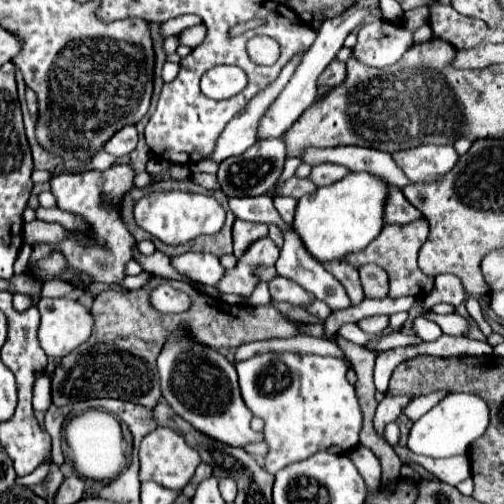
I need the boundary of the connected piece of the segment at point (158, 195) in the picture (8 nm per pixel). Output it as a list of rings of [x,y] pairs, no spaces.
[[[185,190],[147,192],[143,198],[139,198],[135,202],[133,216],[135,216],[135,222],[143,230],[151,232],[155,238],[159,238],[167,244],[181,244],[181,242],[187,242],[201,234],[215,234],[221,230],[221,226],[225,222],[225,210],[221,208],[221,204],[215,198],[185,192]]]

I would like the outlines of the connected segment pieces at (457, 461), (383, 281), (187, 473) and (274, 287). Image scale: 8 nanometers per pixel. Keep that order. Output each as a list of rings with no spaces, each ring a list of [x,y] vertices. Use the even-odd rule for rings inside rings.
[[[397,445],[393,449],[403,462],[421,464],[425,470],[435,474],[441,482],[447,482],[447,484],[455,486],[461,480],[471,476],[471,466],[469,466],[469,460],[465,456],[451,456],[451,458],[435,460],[435,458],[413,454],[407,447],[401,445]]]
[[[365,264],[359,268],[363,292],[367,298],[385,298],[389,292],[387,272],[377,264]]]
[[[155,428],[153,432],[149,432],[139,448],[139,462],[141,462],[141,470],[139,470],[139,480],[153,480],[165,488],[177,490],[181,492],[181,488],[191,480],[195,468],[201,464],[201,458],[197,456],[197,450],[189,448],[183,440],[183,436],[179,436],[177,432],[173,432],[171,428]]]
[[[277,274],[269,282],[269,292],[271,292],[271,298],[291,302],[293,306],[305,306],[305,304],[311,304],[315,300],[307,290],[303,290],[299,284],[295,284],[293,280],[289,280],[281,274]]]

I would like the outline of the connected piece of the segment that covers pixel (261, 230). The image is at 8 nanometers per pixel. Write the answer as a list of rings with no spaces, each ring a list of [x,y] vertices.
[[[235,220],[233,226],[233,246],[235,246],[235,256],[241,258],[243,252],[249,248],[259,238],[267,236],[267,226],[265,224],[251,224],[243,220]]]

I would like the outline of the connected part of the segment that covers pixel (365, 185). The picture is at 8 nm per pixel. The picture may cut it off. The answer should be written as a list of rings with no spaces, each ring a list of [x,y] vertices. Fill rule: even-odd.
[[[351,172],[335,184],[317,188],[315,192],[303,196],[295,210],[293,228],[299,232],[305,248],[319,262],[347,258],[349,254],[363,250],[379,236],[385,226],[387,192],[389,184],[383,178],[369,172]]]

